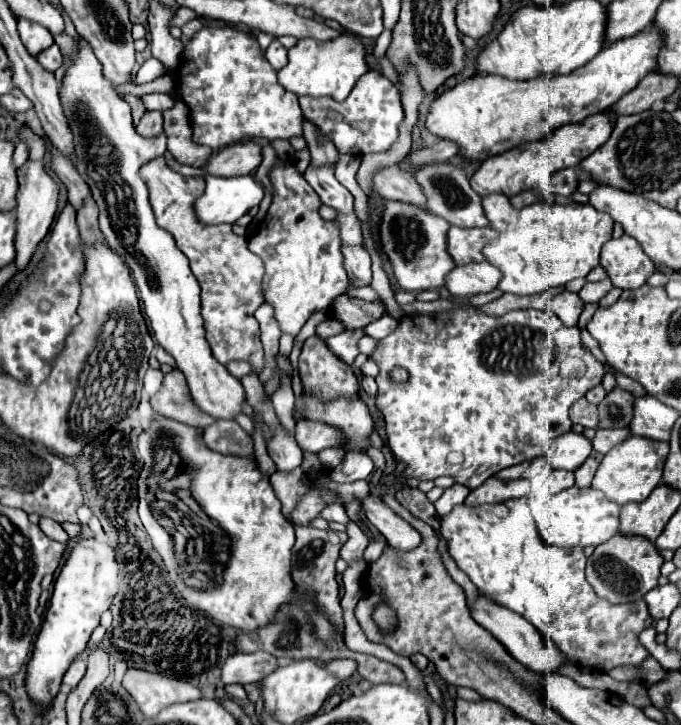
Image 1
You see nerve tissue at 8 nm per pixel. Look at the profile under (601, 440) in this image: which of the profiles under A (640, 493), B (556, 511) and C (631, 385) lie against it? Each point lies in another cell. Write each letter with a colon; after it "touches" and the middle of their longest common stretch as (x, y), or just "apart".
A: touches (617, 443)
B: apart
C: apart

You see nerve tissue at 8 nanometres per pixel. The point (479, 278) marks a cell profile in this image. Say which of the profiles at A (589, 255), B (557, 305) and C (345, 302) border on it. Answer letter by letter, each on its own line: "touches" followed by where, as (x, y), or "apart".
A: touches (497, 269)
B: apart
C: apart

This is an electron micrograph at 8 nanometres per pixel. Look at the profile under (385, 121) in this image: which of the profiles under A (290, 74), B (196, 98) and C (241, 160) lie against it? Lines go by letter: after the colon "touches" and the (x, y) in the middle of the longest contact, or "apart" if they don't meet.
A: touches (331, 96)
B: touches (300, 108)
C: apart

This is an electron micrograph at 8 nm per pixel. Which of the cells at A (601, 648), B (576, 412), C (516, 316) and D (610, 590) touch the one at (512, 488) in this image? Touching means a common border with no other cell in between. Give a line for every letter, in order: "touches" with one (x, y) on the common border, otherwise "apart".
A: touches (491, 504)
B: apart
C: touches (483, 482)
D: apart

